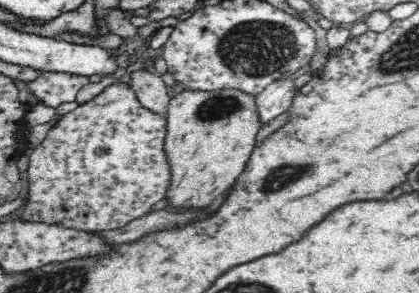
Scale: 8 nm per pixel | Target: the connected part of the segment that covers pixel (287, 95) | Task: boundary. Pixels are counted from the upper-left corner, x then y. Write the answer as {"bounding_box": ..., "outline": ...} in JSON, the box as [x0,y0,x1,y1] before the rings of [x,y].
{"bounding_box":[256,77,298,125],"outline":[[[292,77],[272,81],[256,94],[257,110],[262,125],[290,108],[298,88],[293,81]]]}

